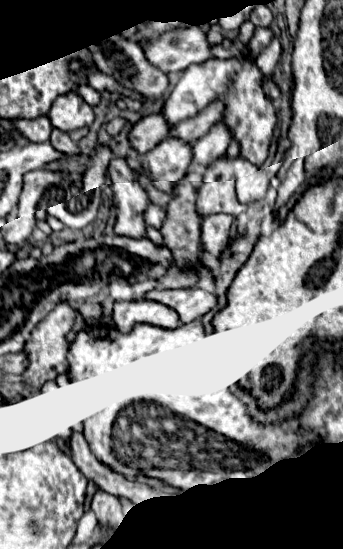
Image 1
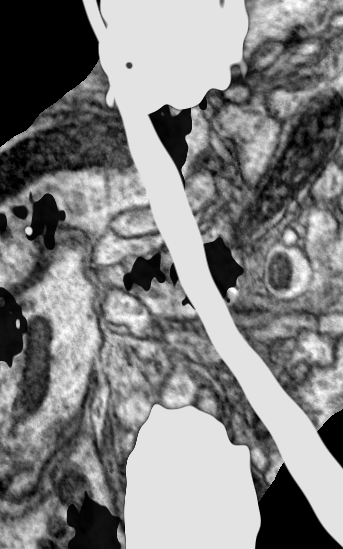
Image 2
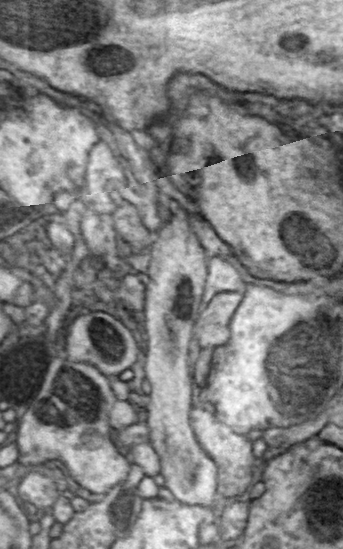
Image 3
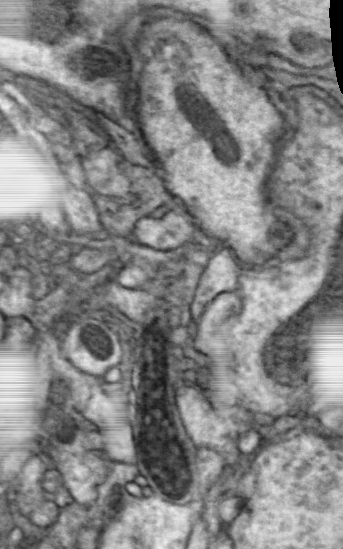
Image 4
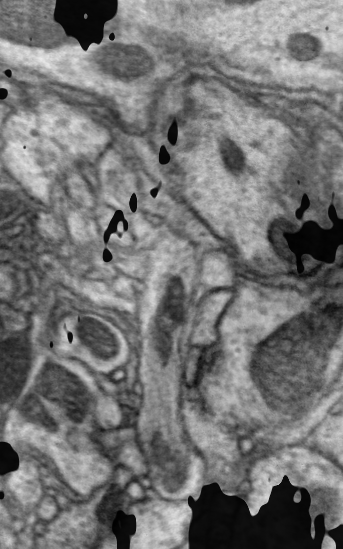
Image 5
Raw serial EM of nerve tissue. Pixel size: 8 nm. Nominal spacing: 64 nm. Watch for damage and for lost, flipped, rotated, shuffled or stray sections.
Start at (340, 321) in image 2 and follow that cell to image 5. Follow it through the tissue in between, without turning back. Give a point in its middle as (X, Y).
(12, 321)

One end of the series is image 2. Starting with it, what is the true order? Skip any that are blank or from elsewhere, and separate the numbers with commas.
2, 4, 1, 5, 3

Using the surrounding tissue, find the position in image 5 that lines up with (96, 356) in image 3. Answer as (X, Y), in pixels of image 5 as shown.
(84, 354)

